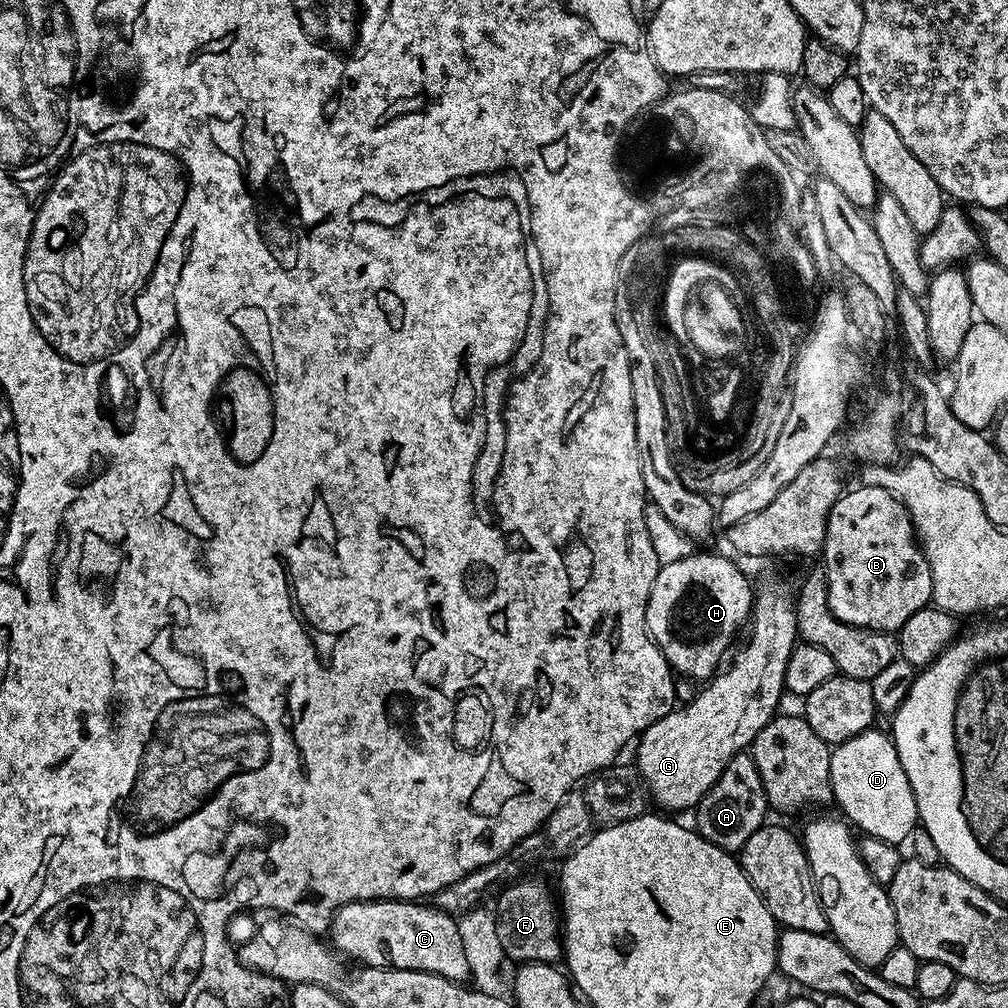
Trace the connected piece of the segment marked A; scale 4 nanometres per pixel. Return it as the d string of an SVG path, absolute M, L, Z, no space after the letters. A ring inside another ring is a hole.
M747 751L740 752L726 766L726 770L710 786L710 790L702 797L700 803L694 809L696 815L695 831L700 833L714 846L718 846L723 852L739 853L740 848L766 823L764 816L770 812L770 805L766 798L766 790L762 786L762 778L758 774L758 766L754 758Z

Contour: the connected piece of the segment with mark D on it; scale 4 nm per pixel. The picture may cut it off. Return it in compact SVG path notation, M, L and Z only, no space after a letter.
M870 727L862 734L832 748L832 798L835 807L840 807L839 811L857 829L860 827L859 831L863 835L900 846L903 845L903 840L918 828L916 799L906 778L906 770L902 770L895 742L887 731L879 732L878 728Z

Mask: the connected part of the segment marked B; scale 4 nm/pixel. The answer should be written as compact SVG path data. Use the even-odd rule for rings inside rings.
M856 486L853 492L837 495L836 501L829 510L828 521L825 526L825 544L822 551L822 563L825 566L828 575L828 597L827 602L829 610L843 623L852 624L854 627L869 628L872 631L899 633L900 628L906 622L906 618L911 618L914 614L918 614L918 610L929 607L932 599L932 571L928 565L928 559L925 558L923 551L914 535L912 527L912 519L910 514L902 506L902 502L898 502L898 498L894 498L894 494L890 494L886 490L882 490L878 486Z

